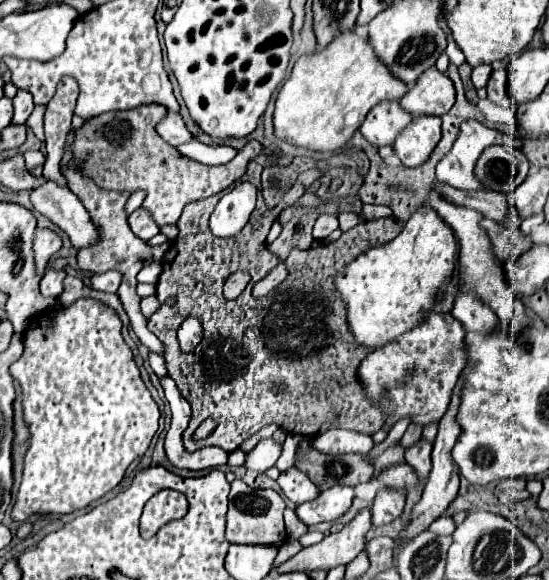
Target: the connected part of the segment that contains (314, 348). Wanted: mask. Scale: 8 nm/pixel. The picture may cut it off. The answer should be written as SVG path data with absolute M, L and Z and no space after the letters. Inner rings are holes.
M296 182L288 196L272 209L268 209L260 192L246 228L236 236L218 238L210 232L208 218L216 202L235 185L184 208L176 224L180 236L164 256L162 276L156 284L160 308L148 318L148 328L156 336L160 334L168 346L164 360L170 378L192 406L192 420L182 436L186 450L218 446L232 452L268 424L276 424L290 434L310 436L330 428L356 430L368 436L376 434L382 428L384 414L364 400L364 388L356 376L356 368L368 352L348 332L346 304L336 292L332 278L358 254L396 238L402 226L396 218L368 220L344 232L336 242L308 250L292 250L284 262L288 278L268 296L254 298L252 284L280 264L280 258L264 250L266 234L282 210L302 196L304 186ZM236 270L244 270L252 278L240 298L226 300L222 286ZM168 298L174 298L174 304L166 304ZM186 316L200 318L206 334L202 344L190 354L180 352L176 338L176 330ZM278 380L280 394L276 394L274 386ZM206 418L218 424L216 430L204 440L194 440L196 428Z

